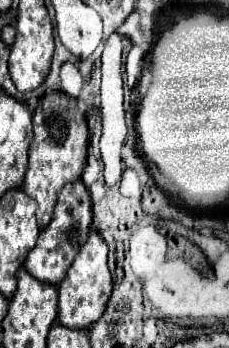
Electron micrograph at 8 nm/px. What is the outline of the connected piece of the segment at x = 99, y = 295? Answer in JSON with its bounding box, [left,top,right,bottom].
[57,229,113,329]

